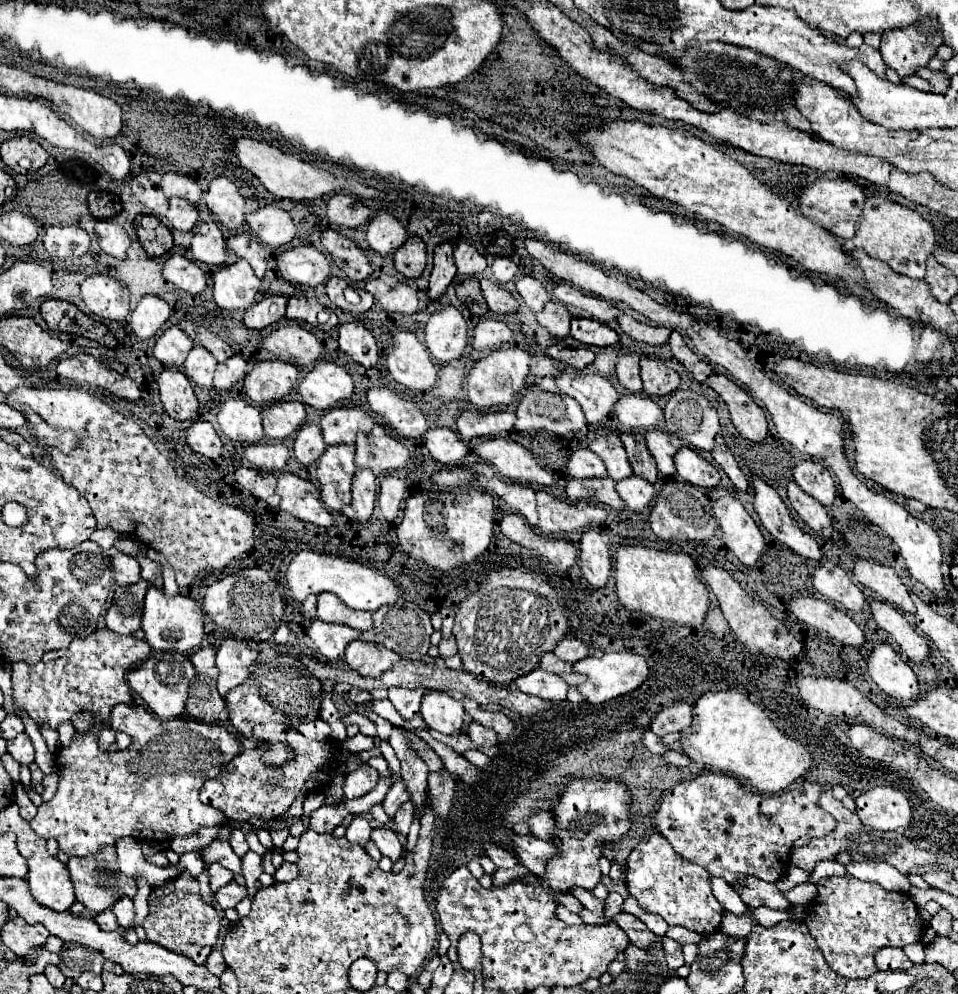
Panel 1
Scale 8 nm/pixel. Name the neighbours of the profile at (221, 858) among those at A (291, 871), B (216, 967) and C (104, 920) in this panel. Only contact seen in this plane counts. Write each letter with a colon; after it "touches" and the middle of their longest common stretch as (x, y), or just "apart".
A: apart
B: apart
C: apart

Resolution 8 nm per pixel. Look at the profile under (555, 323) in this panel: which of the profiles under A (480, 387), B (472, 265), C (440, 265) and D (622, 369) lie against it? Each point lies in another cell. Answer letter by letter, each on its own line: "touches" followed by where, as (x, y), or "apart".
A: apart
B: apart
C: apart
D: apart

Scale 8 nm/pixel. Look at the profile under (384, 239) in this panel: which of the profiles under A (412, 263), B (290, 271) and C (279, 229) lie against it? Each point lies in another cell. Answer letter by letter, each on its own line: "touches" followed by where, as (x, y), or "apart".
A: touches (401, 245)
B: apart
C: apart

